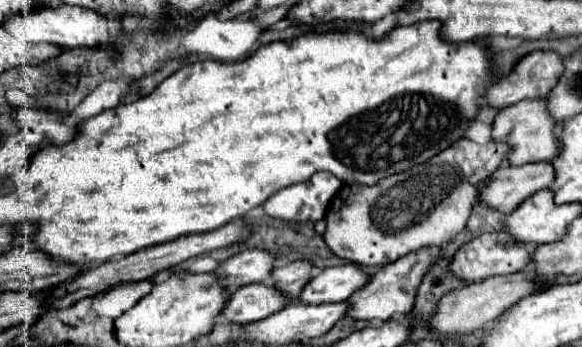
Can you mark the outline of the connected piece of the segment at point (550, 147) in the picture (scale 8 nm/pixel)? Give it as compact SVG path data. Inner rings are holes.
M526 100L514 106L508 106L496 114L494 126L492 126L492 140L504 142L510 146L510 152L508 152L510 166L522 166L522 164L546 162L546 160L550 162L552 156L556 156L556 134L554 134L556 126L558 126L556 120L552 120L546 112L544 100ZM520 158L526 158L526 160L520 160Z

